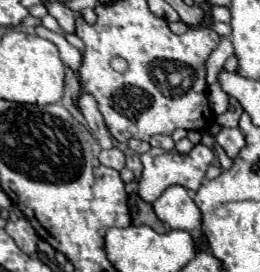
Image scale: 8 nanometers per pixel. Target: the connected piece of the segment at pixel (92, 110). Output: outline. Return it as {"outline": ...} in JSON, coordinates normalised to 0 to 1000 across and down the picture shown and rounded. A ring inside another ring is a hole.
{"outline":[[[323,349],[323,357],[300,364],[300,393],[308,393],[308,408],[315,408],[338,467],[354,474],[362,504],[377,511],[385,540],[392,540],[392,548],[431,548],[431,540],[438,540],[438,518],[431,518],[431,496],[415,489],[415,474],[408,474],[408,460],[400,460],[400,438],[392,438],[377,393],[369,393],[369,371],[362,371],[354,357]]]}

